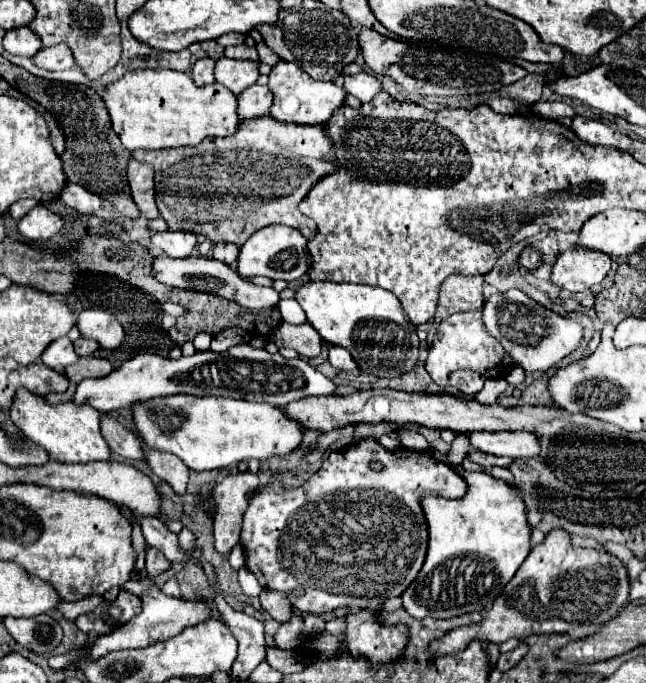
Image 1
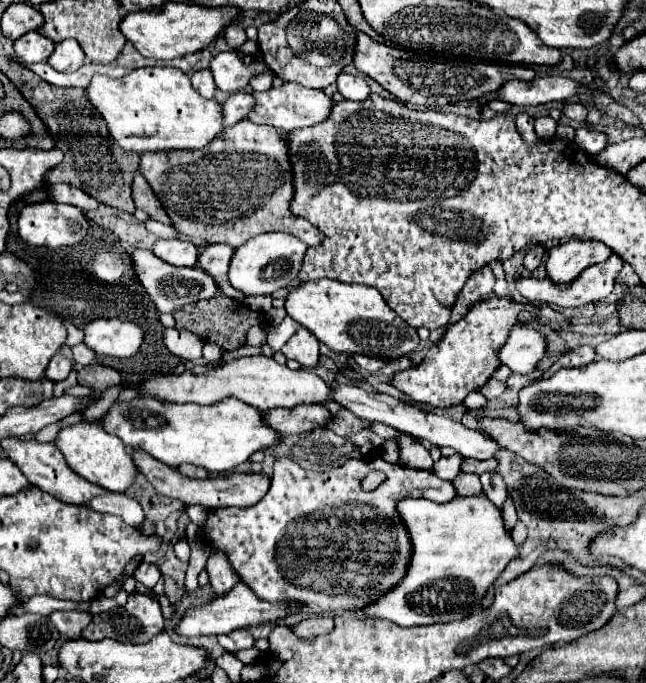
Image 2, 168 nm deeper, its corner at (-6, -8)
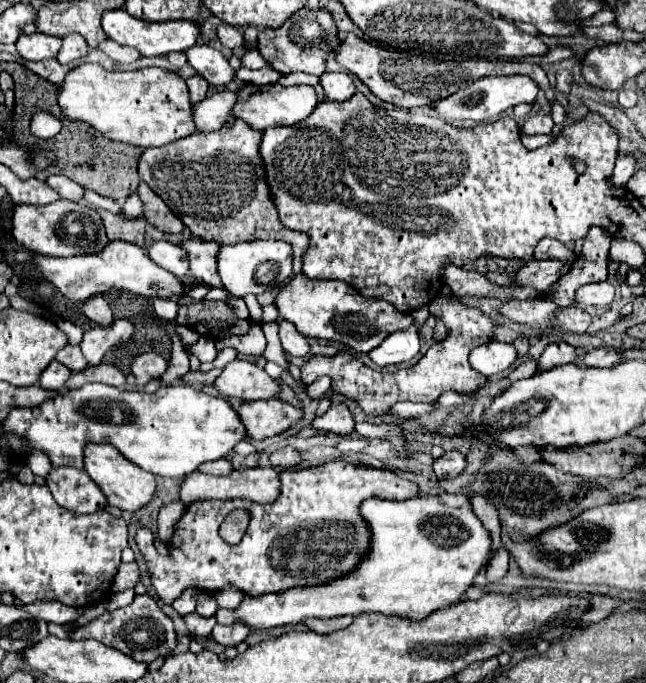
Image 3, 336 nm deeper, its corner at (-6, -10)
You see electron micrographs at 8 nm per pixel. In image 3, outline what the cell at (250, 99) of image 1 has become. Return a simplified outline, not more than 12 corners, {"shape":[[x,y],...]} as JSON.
{"shape":[[215,92],[197,102],[197,132],[215,132],[229,118],[235,92]]}

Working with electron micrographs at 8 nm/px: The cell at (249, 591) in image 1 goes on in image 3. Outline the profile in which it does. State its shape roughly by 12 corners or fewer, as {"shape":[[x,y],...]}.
{"shape":[[463,494],[369,498],[371,550],[323,586],[245,596],[253,630],[363,612],[423,620],[491,534]]}

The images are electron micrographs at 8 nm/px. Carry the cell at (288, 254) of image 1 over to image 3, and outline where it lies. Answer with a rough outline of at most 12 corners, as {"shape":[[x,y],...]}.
{"shape":[[281,240],[219,248],[219,278],[237,296],[285,284],[293,252]]}

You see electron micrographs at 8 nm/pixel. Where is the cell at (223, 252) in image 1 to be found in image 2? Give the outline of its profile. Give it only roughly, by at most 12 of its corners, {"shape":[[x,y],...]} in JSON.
{"shape":[[211,244],[197,264],[219,278],[229,272],[233,248]]}

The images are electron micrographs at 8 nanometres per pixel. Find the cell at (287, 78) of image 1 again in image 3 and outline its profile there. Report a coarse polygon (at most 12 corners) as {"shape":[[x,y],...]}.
{"shape":[[243,84],[231,108],[255,130],[291,126],[317,106],[311,86]]}

